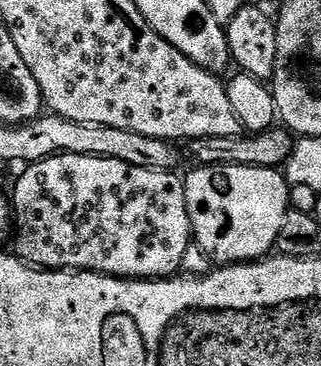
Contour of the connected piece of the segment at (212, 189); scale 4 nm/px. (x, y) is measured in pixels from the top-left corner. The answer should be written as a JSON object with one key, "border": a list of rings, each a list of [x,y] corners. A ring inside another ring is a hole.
{"border":[[[235,164],[193,170],[184,176],[193,243],[199,244],[218,266],[244,264],[271,255],[280,226],[291,211],[290,184],[285,175],[277,168]]]}

